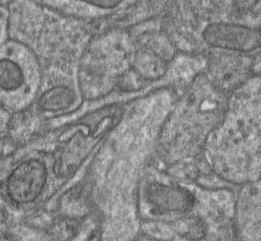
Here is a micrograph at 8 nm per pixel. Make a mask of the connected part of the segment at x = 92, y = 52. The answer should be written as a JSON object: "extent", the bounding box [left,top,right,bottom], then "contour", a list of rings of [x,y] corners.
{"extent":[79,28,139,99],"contour":[[[110,28],[106,33],[93,37],[80,61],[79,82],[84,98],[97,99],[118,88],[123,74],[133,67],[139,49],[126,29]]]}

